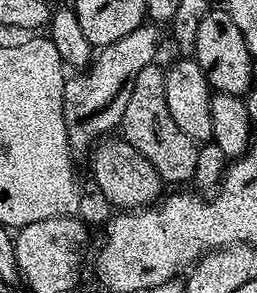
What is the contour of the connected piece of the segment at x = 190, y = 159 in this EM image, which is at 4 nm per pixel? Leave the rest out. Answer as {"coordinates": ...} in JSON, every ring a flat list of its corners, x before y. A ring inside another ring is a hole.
{"coordinates":[[153,62,146,66,134,78,134,90,130,90,130,102,126,102,126,114,122,114,120,128,122,138,154,170,158,170,161,180,168,186,184,186,193,179,195,167,198,163,198,144,186,134,182,134,182,129,174,123,174,117,170,114,170,109,166,107,166,78,165,69,159,68,159,63]]}

